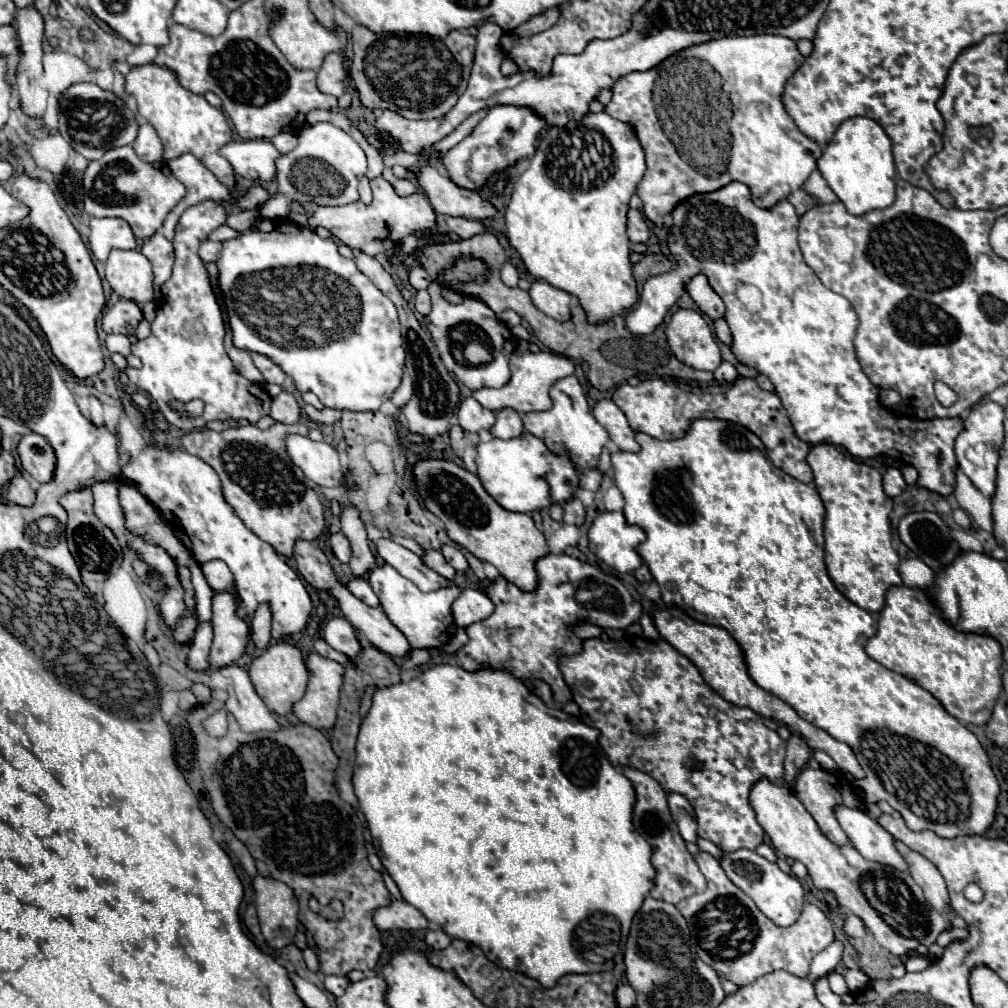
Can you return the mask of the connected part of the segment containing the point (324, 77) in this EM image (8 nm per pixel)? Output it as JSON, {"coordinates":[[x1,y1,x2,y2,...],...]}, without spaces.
{"coordinates":[[328,54,324,58,324,64,318,70,318,78,316,78,316,86,320,92,324,94,332,94,332,96,342,96,346,92,344,88,344,68,342,68,342,58,340,54]]}

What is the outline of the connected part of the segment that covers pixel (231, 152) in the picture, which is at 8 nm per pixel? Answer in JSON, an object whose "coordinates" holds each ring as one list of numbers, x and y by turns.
{"coordinates":[[234,140,220,148,220,154,232,164,234,172,248,182,270,182,276,176,276,158,280,152,268,140]]}

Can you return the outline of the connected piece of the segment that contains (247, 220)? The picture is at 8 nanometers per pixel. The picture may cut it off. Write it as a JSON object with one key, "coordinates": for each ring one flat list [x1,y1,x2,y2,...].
{"coordinates":[[248,210,248,212,230,212,226,216,226,226,242,232,248,230,248,226,254,226,258,222,258,212,256,210]]}

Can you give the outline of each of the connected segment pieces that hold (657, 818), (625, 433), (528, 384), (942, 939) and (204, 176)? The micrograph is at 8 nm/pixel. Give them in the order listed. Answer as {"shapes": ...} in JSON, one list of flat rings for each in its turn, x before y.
{"shapes":[[[624,768,624,776,632,782,632,786,636,790,632,824,634,824,636,832,640,836,644,836,646,842,654,848,650,862,656,870,656,876,654,876,654,888,650,890,650,896,664,900,664,902,670,902,670,904,676,904,676,902,680,902,680,898,688,898,692,894,704,892,706,880,700,874,700,868,696,866,692,854,686,850,686,844,678,834,676,822,672,820,672,814,668,810,666,792,662,790,662,786,652,776,648,776,636,768]],[[600,400,594,406,594,418,608,430,610,440,620,448,628,452,640,452,638,442,634,440,634,430,628,426,628,420,624,418,622,410,612,400]],[[514,352,510,358,510,370,512,370,512,378,506,386,502,388,480,388,476,390,472,396,490,410,502,410,502,408,514,408,516,412,524,414,524,412,532,412,532,410,550,410,552,408,552,400,548,396,550,388,554,386,556,380,572,376,575,371,575,365,572,360,568,360,566,356,554,354,554,352]],[[950,927,950,929,944,930,940,936,938,936,938,944,940,946,948,946,948,944,952,943,955,940,964,940,968,937,969,933,966,928,956,928]],[[182,154,168,162,170,172,188,188,188,194,178,202,178,206,166,216,164,220,164,236,168,240,174,238,174,226,182,212,190,206,196,206,204,200,214,202,228,202,232,198,232,192,228,186,224,186,196,156]]]}

